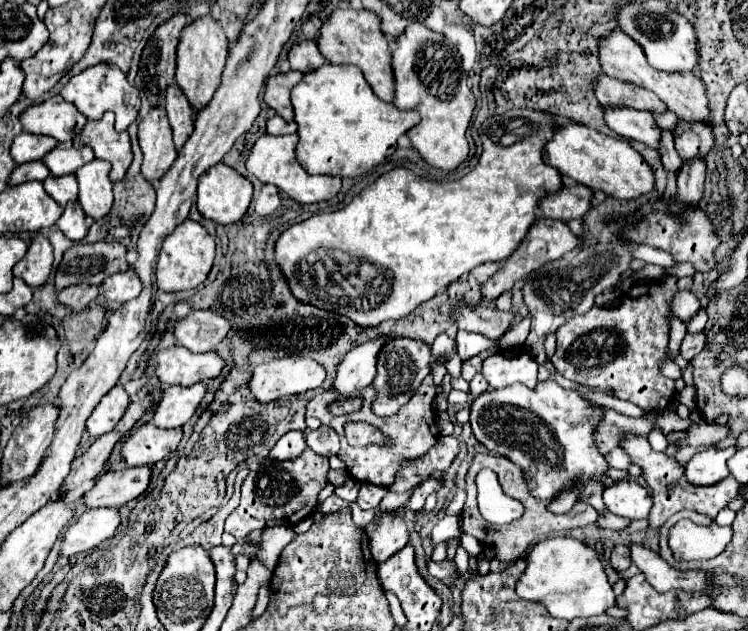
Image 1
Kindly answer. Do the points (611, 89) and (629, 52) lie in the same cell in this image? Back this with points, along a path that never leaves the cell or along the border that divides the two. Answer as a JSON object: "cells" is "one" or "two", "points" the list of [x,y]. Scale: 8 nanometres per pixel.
{"cells":"two","points":[[603,73],[606,73],[613,79],[620,80],[621,83],[634,84],[634,86],[654,92],[666,104],[669,111]]}

